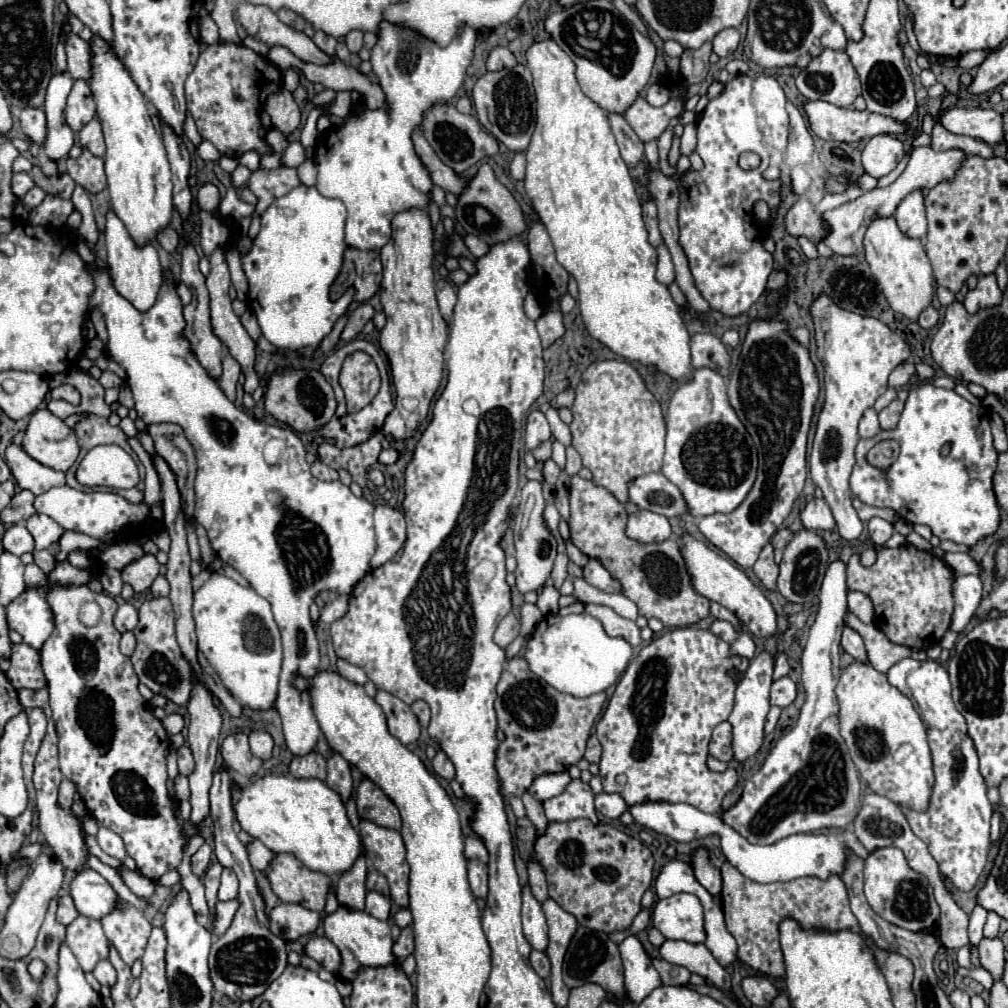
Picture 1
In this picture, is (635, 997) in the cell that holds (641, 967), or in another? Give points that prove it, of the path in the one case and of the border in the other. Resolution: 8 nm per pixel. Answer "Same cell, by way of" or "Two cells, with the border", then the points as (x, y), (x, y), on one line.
Same cell, by way of (641, 982)

